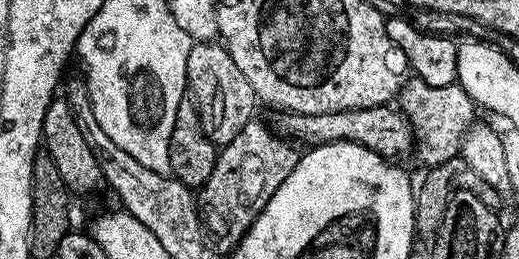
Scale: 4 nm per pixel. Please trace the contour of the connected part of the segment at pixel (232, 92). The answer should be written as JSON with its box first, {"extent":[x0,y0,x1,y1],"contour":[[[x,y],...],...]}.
{"extent":[186,42,257,146],"contour":[[[220,42],[193,43],[190,54],[186,58],[187,91],[196,105],[202,130],[206,138],[217,146],[234,142],[238,134],[242,134],[242,126],[246,126],[257,115],[256,91],[250,86],[246,74],[238,70],[234,58],[230,58],[227,47]]]}

